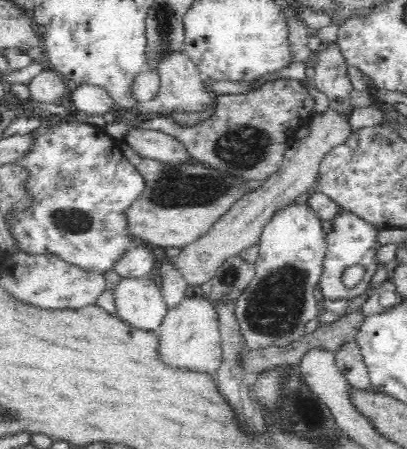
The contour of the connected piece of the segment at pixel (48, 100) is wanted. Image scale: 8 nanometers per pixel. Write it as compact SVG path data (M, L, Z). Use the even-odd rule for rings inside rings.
M43 70L27 85L31 99L45 104L61 104L67 86L65 79L55 71Z

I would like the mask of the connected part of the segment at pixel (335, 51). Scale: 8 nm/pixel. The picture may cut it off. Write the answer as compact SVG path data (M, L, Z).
M337 43L320 48L320 58L315 64L314 85L324 92L329 100L349 102L353 90L348 64L343 61Z

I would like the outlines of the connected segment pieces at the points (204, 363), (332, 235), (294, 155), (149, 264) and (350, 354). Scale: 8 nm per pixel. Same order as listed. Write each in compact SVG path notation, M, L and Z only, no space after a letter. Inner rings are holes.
M205 297L187 298L169 310L157 328L161 358L184 370L210 370L214 374L222 362L222 342L215 302Z
M342 209L340 214L332 220L333 230L327 234L327 249L325 259L323 260L323 271L319 279L320 290L324 295L324 300L331 301L341 299L352 299L359 297L367 291L371 280L378 269L379 261L377 252L382 244L377 241L377 235L381 231L380 228L366 224L366 221L358 218L356 214L350 213L346 209ZM354 265L362 265L366 268L366 275L363 280L353 289L348 289L342 283L342 274L344 270Z
M332 108L326 110L324 114L314 112L310 121L312 121L310 134L300 142L296 140L287 145L288 148L280 168L274 174L270 174L264 184L257 184L254 190L242 194L234 202L234 206L230 206L230 210L227 210L226 214L222 214L212 224L206 234L202 234L188 246L182 247L182 252L177 256L167 258L170 261L171 269L178 272L187 285L202 287L217 274L228 257L240 254L242 250L259 244L264 226L270 222L274 212L279 207L286 206L288 202L293 202L297 196L306 193L316 184L322 158L334 146L346 142L346 138L353 130L349 123L349 117L332 110Z
M135 244L122 254L113 270L123 278L143 278L147 277L153 268L154 255L151 247Z
M355 341L342 344L334 356L336 365L351 386L365 387L366 390L373 389L368 378L368 369Z

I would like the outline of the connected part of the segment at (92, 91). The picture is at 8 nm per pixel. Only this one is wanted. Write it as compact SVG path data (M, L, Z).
M89 84L78 85L72 92L71 99L77 110L82 110L88 116L92 116L92 114L102 116L102 114L112 111L115 102L104 87Z

